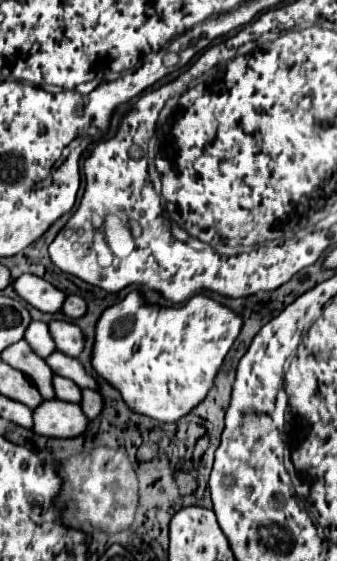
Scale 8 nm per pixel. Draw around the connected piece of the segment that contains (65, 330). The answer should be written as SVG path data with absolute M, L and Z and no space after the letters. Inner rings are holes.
M52 320L50 324L50 334L56 342L58 352L78 358L84 350L84 334L74 322L64 322L64 320Z

